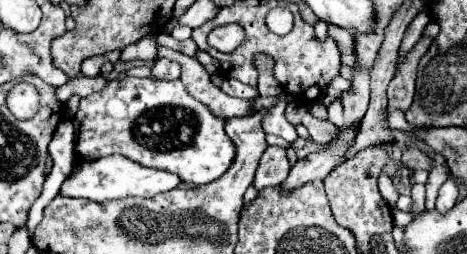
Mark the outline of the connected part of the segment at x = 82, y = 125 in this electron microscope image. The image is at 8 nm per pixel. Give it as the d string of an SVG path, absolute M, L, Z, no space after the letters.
M137 77L111 79L101 91L81 99L79 109L73 117L73 127L75 127L75 149L79 155L107 157L119 153L143 167L171 171L179 175L185 183L193 185L205 185L217 181L229 169L236 155L236 147L225 133L225 119L213 115L205 103L191 97L181 79L175 81L155 81Z

